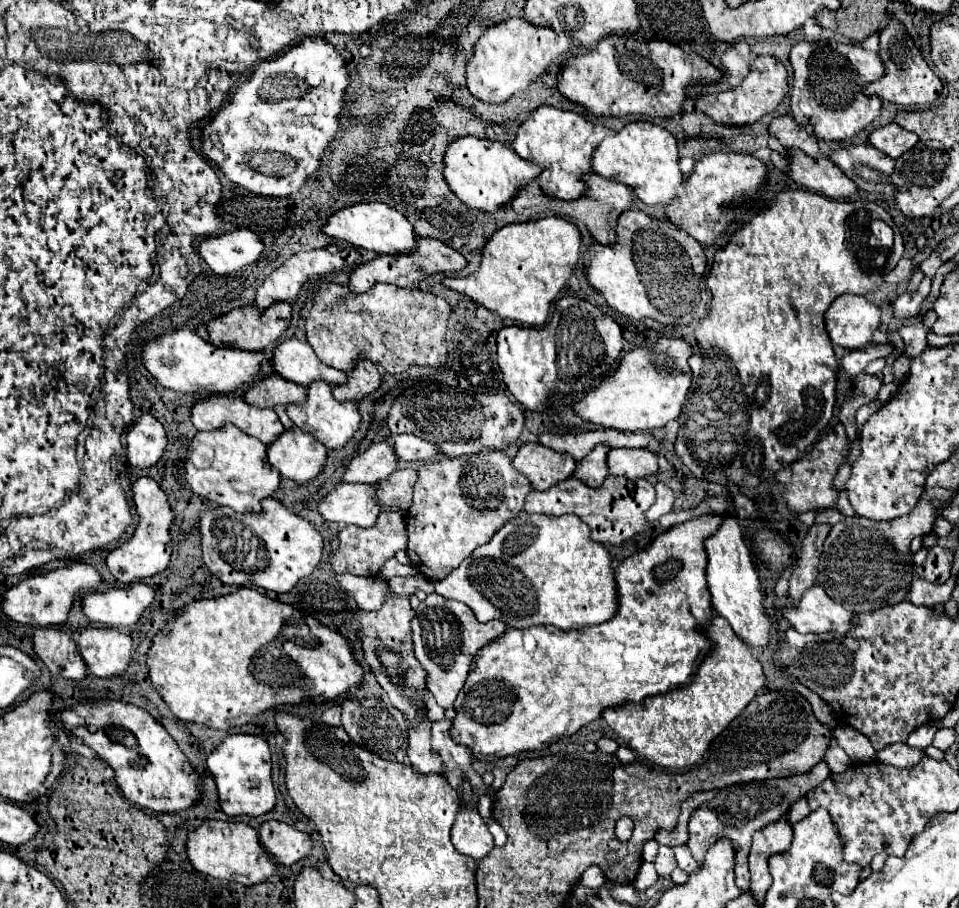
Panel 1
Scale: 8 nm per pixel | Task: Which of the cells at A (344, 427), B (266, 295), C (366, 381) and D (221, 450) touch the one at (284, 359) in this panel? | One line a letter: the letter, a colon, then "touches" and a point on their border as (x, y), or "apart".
A: touches (319, 381)
B: apart
C: touches (341, 383)
D: apart

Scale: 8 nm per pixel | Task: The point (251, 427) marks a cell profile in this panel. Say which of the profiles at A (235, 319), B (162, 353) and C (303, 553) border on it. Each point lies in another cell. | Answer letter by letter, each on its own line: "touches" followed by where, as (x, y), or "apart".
A: apart
B: touches (213, 396)
C: apart

